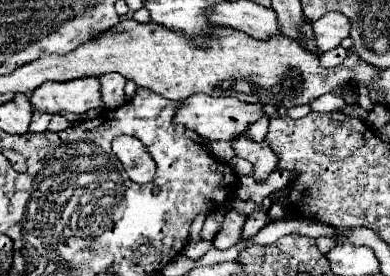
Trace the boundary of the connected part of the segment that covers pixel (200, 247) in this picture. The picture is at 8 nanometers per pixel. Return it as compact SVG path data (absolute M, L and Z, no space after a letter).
M200 240L196 243L191 242L184 247L181 253L189 259L197 260L201 258L212 246L212 241L208 240Z

